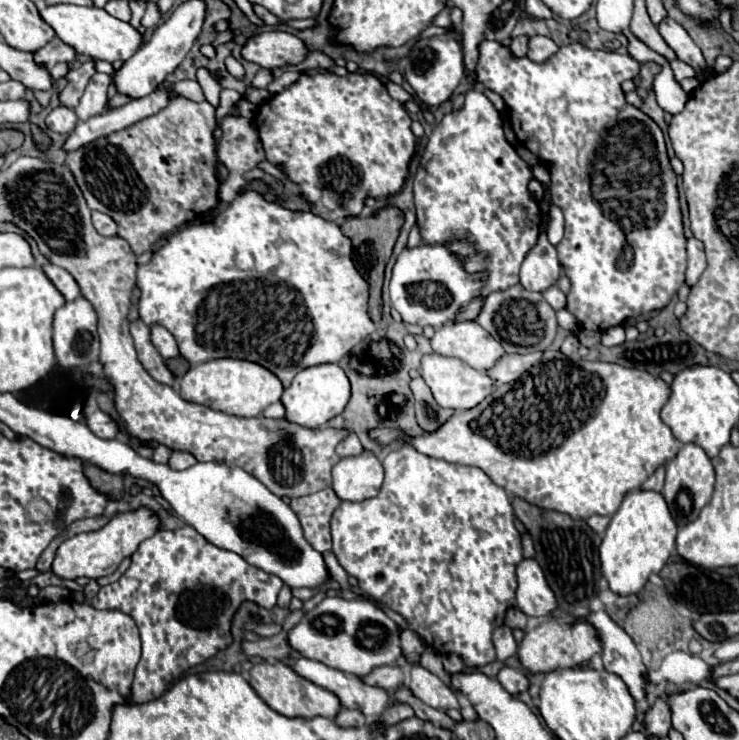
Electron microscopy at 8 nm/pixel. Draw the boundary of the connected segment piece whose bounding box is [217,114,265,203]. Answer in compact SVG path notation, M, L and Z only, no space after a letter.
M227 114L221 120L221 142L218 146L218 159L229 170L225 186L221 186L221 202L233 202L239 188L245 186L243 174L253 170L257 162L265 160L265 152L259 140L259 134L251 120L237 120L233 114Z

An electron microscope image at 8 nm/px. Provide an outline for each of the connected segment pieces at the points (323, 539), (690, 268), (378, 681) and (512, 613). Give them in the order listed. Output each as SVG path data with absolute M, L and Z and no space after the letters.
M325 488L321 492L311 494L311 496L293 498L289 502L291 510L297 514L297 518L301 522L305 538L321 554L331 550L331 528L329 528L329 524L331 524L331 516L333 516L335 508L339 504L341 504L341 500L333 492L333 488Z
M697 238L687 240L687 256L689 256L689 264L687 264L687 272L685 272L685 278L687 278L685 284L693 286L701 278L701 274L707 266L705 250L703 250L701 240L697 240Z
M393 664L379 666L379 668L373 668L373 672L369 672L367 676L361 676L361 680L371 686L379 686L387 692L393 692L395 688L399 688L403 684L403 672Z
M509 608L509 612L507 612L507 616L505 616L505 624L509 626L509 628L519 628L519 630L525 630L525 626L527 626L527 616L519 610L519 608Z

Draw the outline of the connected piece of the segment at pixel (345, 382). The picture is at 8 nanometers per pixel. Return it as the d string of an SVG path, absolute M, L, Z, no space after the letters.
M319 364L319 366L301 370L291 382L291 386L283 392L281 402L285 404L285 410L287 410L285 418L289 422L295 422L305 428L319 428L345 410L349 396L351 396L349 378L341 370L341 366L339 364Z

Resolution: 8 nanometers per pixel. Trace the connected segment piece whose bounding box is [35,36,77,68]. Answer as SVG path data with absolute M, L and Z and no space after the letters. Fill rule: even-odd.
M53 38L45 48L35 52L35 60L39 64L45 64L47 68L53 68L57 62L71 62L77 58L75 48L69 48L69 44L65 44L61 38Z

